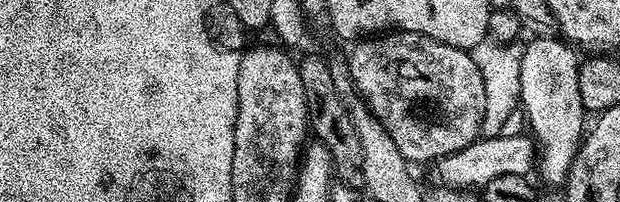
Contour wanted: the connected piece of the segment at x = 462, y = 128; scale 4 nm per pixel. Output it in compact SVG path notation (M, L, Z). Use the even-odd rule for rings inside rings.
M393 31L392 33L378 34L376 37L365 37L360 41L354 42L352 47L353 52L347 55L347 62L349 65L349 76L353 78L356 94L360 95L369 111L383 125L383 129L391 135L391 141L395 141L395 145L399 145L399 153L403 153L403 157L410 165L429 162L429 164L432 164L438 159L447 157L451 153L471 145L482 134L481 122L485 117L484 79L480 75L480 71L476 67L470 52L460 51L457 47L443 45L431 37L420 35L419 33L411 33L410 31Z

